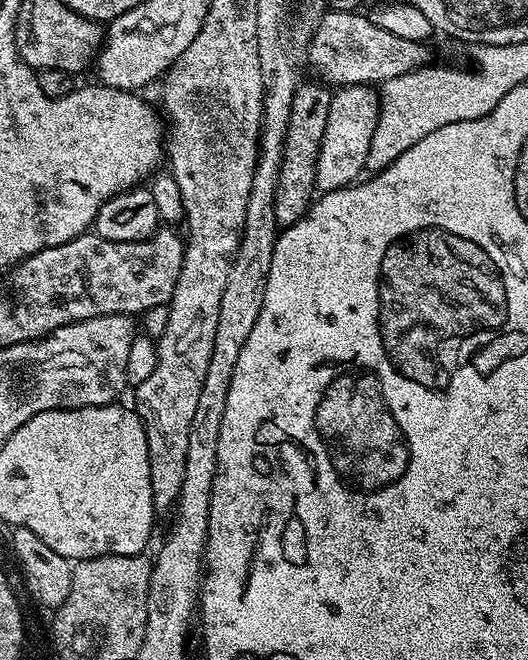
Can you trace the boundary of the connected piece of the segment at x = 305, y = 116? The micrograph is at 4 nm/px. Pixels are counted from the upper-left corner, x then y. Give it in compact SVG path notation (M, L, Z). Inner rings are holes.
M319 79L309 84L297 83L294 102L290 102L290 122L282 146L282 162L278 170L278 186L274 190L274 218L277 225L297 224L308 213L317 195L316 167L322 134L326 134L326 114L330 114L333 89Z

